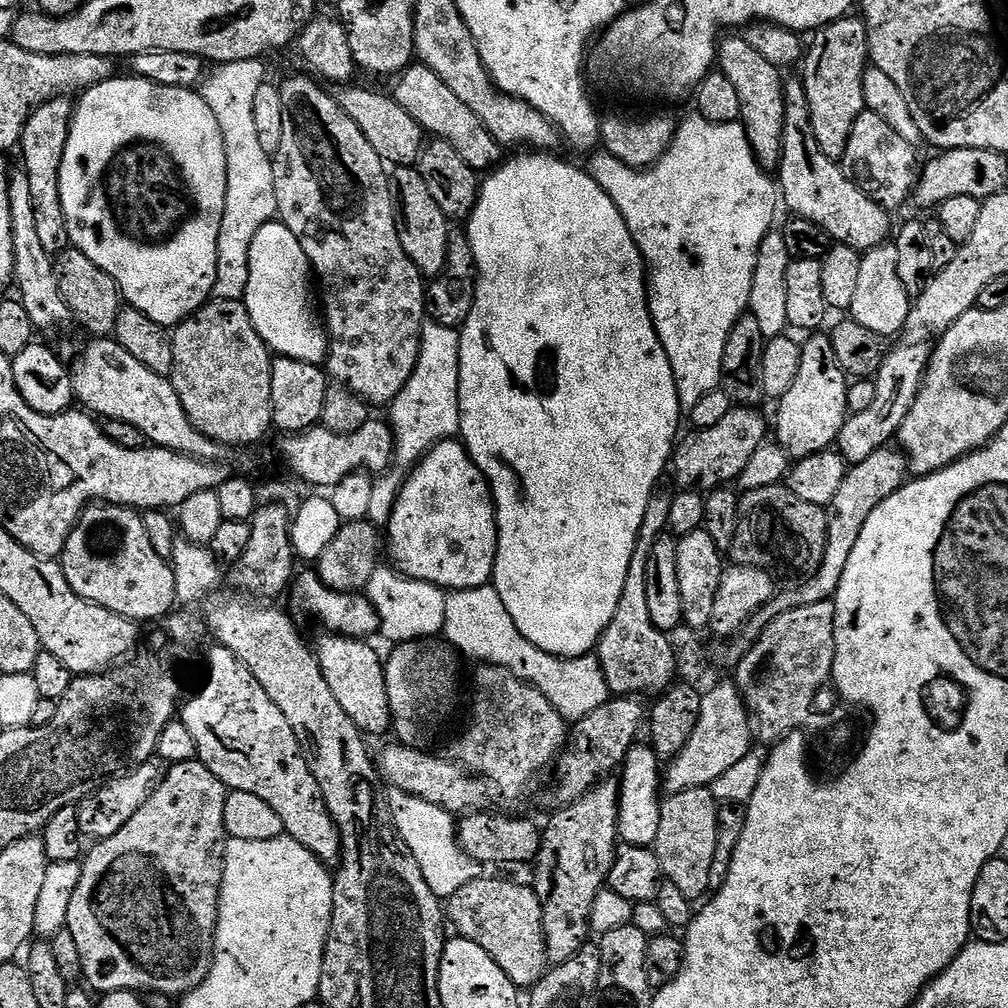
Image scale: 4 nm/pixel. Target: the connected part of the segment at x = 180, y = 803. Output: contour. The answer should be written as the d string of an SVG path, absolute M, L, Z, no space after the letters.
M199 759L171 765L167 771L163 773L160 783L156 785L150 798L146 798L142 810L138 810L138 814L134 814L134 818L130 818L130 822L126 822L126 826L122 826L118 834L93 843L82 860L82 878L78 882L78 890L74 890L74 898L70 898L67 928L70 934L74 934L74 942L78 945L78 955L82 958L82 970L84 971L83 979L86 984L88 980L87 987L96 994L161 992L173 998L183 998L189 992L193 992L210 974L210 966L214 958L214 938L218 935L220 887L222 878L226 874L226 857L230 840L224 825L229 789L224 787L224 783L217 776L210 774L208 767L201 764Z

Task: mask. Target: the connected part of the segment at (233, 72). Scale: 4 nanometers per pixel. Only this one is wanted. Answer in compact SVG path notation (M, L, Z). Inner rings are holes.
M258 59L215 65L198 88L200 97L210 110L214 110L214 118L218 118L218 130L222 130L226 150L226 206L218 234L218 270L214 289L221 300L243 301L250 272L250 242L254 242L254 234L258 234L263 224L273 223L278 216L273 157L262 150L254 123L254 98L258 86L266 83L264 63L263 59Z

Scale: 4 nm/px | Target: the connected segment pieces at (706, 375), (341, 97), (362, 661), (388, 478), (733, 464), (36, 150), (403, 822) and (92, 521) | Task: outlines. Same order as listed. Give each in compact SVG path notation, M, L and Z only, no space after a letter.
M691 114L683 121L677 123L676 136L672 139L672 144L664 151L656 164L651 164L649 168L631 168L626 166L614 154L597 150L591 153L589 164L586 164L587 171L610 194L614 206L622 214L634 242L638 246L640 256L644 260L646 269L646 283L648 286L648 309L654 322L654 330L662 342L662 350L666 350L666 358L670 358L670 370L674 370L674 382L678 390L681 409L690 410L698 406L698 401L706 398L706 394L717 391L720 388L720 379L722 378L722 350L726 350L726 338L730 338L730 330L734 330L734 322L748 312L748 303L750 302L750 286L754 282L754 266L758 258L758 250L766 238L766 234L773 231L776 220L776 204L778 208L778 188L767 171L761 168L756 160L754 150L746 138L746 130L743 124L715 124L698 114Z
M340 86L335 89L336 101L354 118L354 126L362 130L366 142L374 146L374 154L382 158L388 166L412 166L420 159L420 152L426 143L426 133L391 95L380 92L371 92L368 88L352 88L353 86Z
M324 634L318 647L320 669L326 678L326 686L334 693L334 698L342 710L350 717L350 722L368 738L384 736L393 727L390 710L390 694L386 690L385 661L371 648L371 643L354 636Z
M435 322L425 323L420 330L420 353L418 362L414 366L414 374L410 374L410 382L406 382L404 389L394 398L390 405L390 423L395 450L392 452L392 464L373 479L368 519L377 526L387 525L390 514L400 497L400 491L413 468L420 463L420 459L435 445L444 440L459 437L460 434L460 333L450 326L442 326Z
M733 406L715 426L689 431L689 436L675 445L670 461L671 471L676 471L676 480L681 489L699 490L707 494L721 486L739 481L742 470L746 470L754 450L758 450L769 439L770 424L752 406Z
M71 99L48 100L33 112L20 133L18 148L19 151L24 151L22 170L30 182L34 226L42 246L49 254L59 254L70 244L60 205L60 163L64 153L64 139L68 136L68 128L72 124L73 111L74 104Z
M393 791L388 796L388 808L392 811L396 833L404 841L404 847L412 853L414 862L418 862L422 878L426 878L426 886L430 886L433 894L447 898L458 894L458 890L462 890L462 886L469 882L481 879L482 865L462 850L458 820L453 813L438 806L430 806L430 802L422 798L398 791Z
M103 502L85 508L75 526L72 527L72 533L66 538L66 546L58 559L64 568L66 582L70 582L70 586L77 594L114 614L125 616L127 620L160 622L177 607L172 565L165 557L158 554L158 550L154 550L150 537L146 534L144 517L135 508Z

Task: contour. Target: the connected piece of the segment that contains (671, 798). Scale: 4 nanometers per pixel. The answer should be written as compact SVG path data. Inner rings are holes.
M711 787L671 793L660 806L654 847L663 879L674 882L693 902L699 901L699 896L707 897L710 892L710 865L714 863L714 850L718 846L717 807Z

